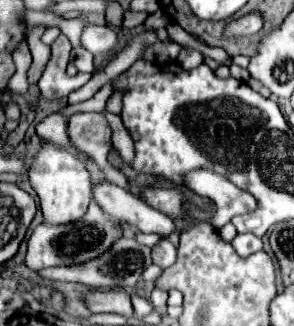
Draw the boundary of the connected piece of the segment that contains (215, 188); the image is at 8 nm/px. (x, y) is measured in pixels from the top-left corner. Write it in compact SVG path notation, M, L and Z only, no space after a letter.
M200 169L200 171L188 173L186 187L198 193L200 197L208 197L216 203L218 211L212 219L212 225L216 229L226 225L232 217L244 215L258 207L258 201L252 195L238 189L234 183L228 183L228 179L224 179L222 175L216 175L214 171Z

